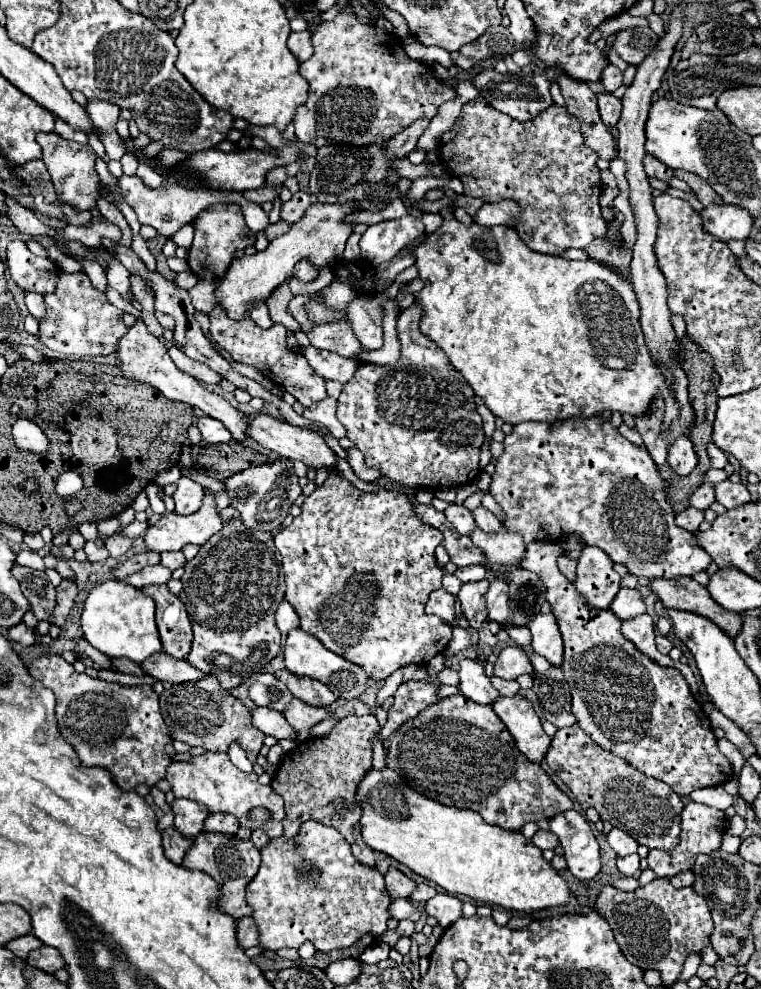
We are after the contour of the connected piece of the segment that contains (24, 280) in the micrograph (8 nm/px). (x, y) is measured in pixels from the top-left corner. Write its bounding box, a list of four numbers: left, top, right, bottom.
[6,239,60,295]

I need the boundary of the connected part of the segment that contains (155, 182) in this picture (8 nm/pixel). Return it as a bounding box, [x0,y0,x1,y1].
[136,163,164,187]

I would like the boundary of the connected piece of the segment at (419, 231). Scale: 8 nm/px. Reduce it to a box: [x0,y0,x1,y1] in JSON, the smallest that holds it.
[360,215,424,267]

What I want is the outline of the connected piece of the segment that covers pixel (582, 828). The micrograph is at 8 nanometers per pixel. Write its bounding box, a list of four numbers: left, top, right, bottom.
[550,811,600,879]

